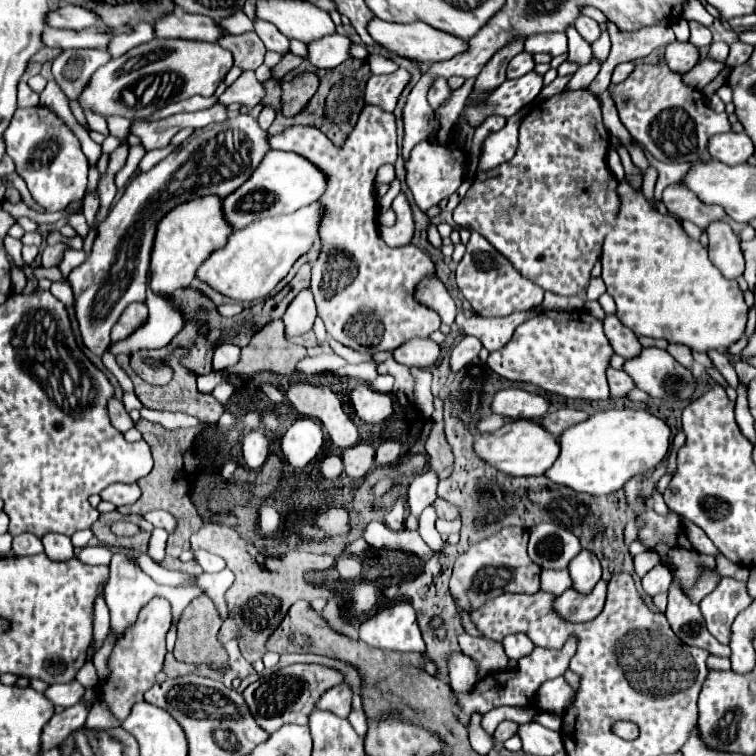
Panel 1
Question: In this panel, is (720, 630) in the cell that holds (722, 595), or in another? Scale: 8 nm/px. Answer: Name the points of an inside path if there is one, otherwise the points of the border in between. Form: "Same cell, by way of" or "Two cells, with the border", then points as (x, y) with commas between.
Same cell, by way of (721, 612)

